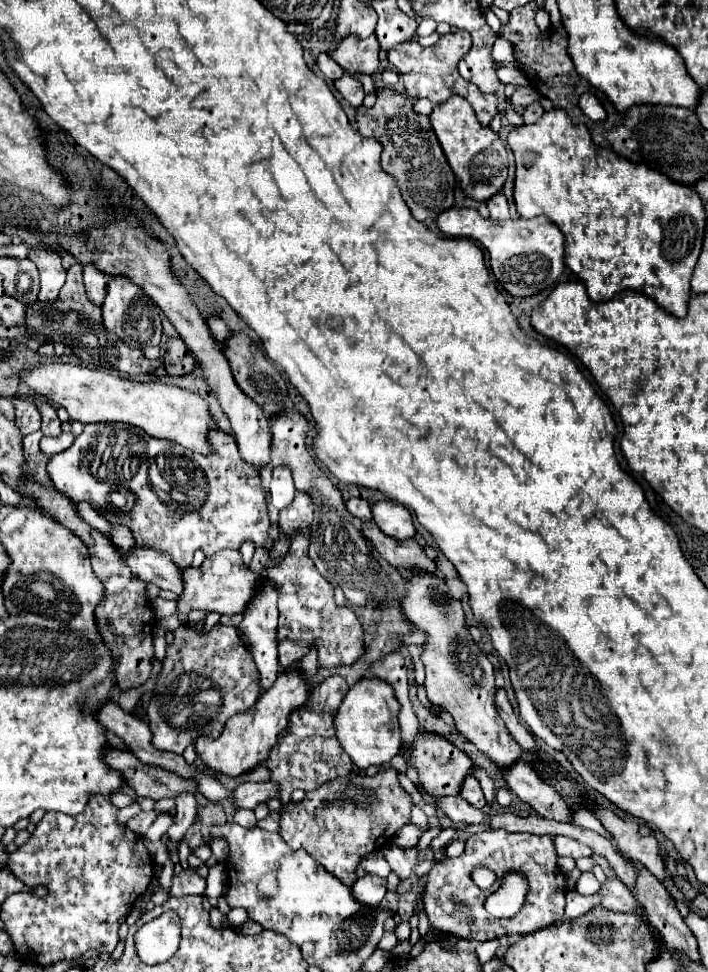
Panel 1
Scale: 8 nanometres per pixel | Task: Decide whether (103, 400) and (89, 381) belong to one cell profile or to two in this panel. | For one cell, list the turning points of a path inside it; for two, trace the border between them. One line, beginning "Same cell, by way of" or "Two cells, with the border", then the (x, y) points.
Same cell, by way of (99, 391)

